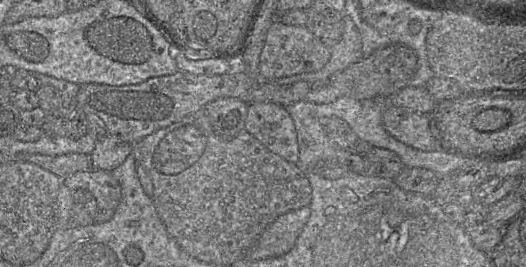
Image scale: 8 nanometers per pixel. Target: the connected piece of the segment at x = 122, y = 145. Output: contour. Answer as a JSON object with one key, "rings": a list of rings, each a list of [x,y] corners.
{"rings":[[[112,135],[99,139],[90,154],[94,170],[112,172],[132,153],[133,144]]]}

